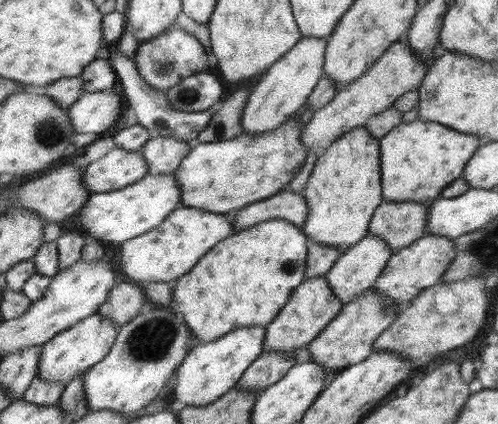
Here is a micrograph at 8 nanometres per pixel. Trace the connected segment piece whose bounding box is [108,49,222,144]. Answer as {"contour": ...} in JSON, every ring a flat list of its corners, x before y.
{"contour":[[120,49,112,50,108,59,116,73,118,82,120,82,119,85,122,86,122,92,126,94,128,107,134,110,139,124,148,130,150,140,156,137,167,137,188,144,196,143,198,134,206,129,212,115,219,111,222,106,222,101,220,100,214,106,202,112,182,112,181,110,176,110,170,106,166,93,151,87,140,76,134,60,127,57]]}

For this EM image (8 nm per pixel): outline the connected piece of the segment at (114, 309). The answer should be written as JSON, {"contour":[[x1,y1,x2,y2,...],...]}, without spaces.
{"contour":[[124,282,110,289,106,302,100,305,97,312,121,327,128,324,146,308,147,303,142,286,137,283]]}

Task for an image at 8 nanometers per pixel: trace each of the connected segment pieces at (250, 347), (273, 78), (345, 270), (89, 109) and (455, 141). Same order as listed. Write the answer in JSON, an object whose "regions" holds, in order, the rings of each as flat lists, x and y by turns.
{"regions":[[[243,326,227,332,212,342,193,347,176,369,178,383,173,388,173,400,188,406,204,406,217,401,236,386,244,371,263,353,264,326]],[[302,37,290,51,281,56,257,78,254,90,246,101,241,116,244,134,262,134,276,131,291,114,307,102,307,98,324,75,327,42,316,37]],[[367,234,360,242,345,249,340,258,334,262,330,271,323,277,331,291,342,301,342,304,348,304,358,298,364,291,372,288,376,279,382,274,382,270,386,268,388,259,393,253,383,238,374,234]],[[112,89,102,92,85,92,67,110,74,132,100,134,121,120,125,111,122,100]],[[402,121,380,140,383,201,431,204,449,184,461,177,466,162,480,147,480,137,462,134,436,122]]]}

